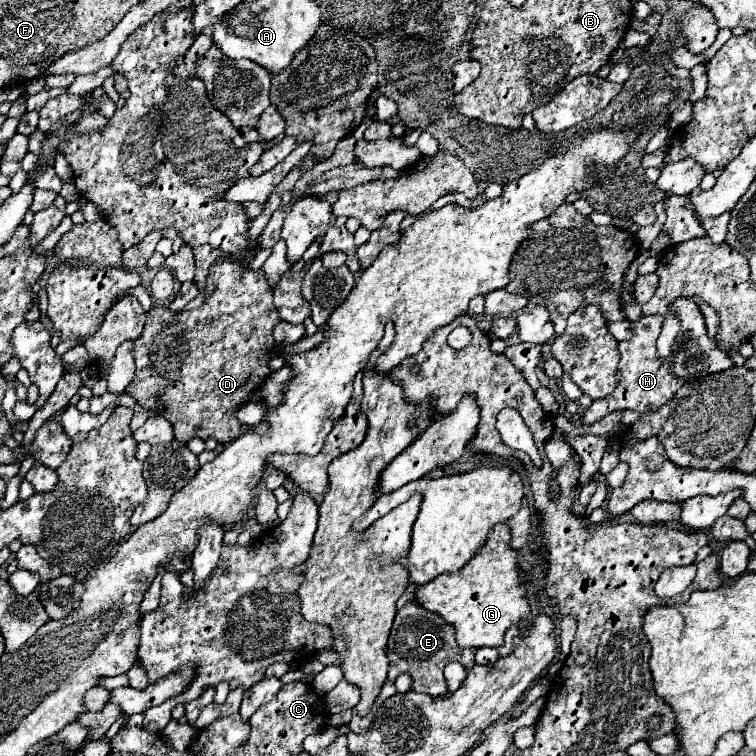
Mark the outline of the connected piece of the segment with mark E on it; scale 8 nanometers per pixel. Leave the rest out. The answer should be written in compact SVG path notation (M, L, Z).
M408 602L404 608L398 610L390 640L388 640L388 660L390 660L390 670L388 670L388 680L396 680L398 674L408 672L412 676L412 688L416 692L424 692L430 696L442 696L444 694L444 666L446 662L458 660L462 666L472 668L476 648L460 648L456 642L456 628L446 624L438 614L422 608L420 604Z

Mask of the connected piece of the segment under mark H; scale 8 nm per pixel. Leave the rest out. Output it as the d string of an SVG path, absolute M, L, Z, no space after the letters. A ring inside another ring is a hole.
M688 298L676 300L674 312L678 312L678 318L682 322L682 330L678 334L678 340L674 342L674 366L668 366L670 362L658 362L656 358L656 338L662 326L662 316L642 316L638 322L634 322L634 340L618 344L620 382L616 390L598 402L596 400L592 402L592 406L582 414L584 424L594 424L596 420L614 410L636 410L640 414L654 412L662 404L666 404L680 386L704 378L706 374L716 374L734 366L730 356L718 350L714 342L708 338L704 316L692 300Z

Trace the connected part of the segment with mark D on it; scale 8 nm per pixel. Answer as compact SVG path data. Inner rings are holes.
M218 258L210 266L210 272L208 272L208 278L206 278L206 290L202 294L198 294L192 302L188 302L188 306L184 310L172 314L170 308L152 308L146 316L148 316L148 320L144 324L142 334L136 340L132 340L134 342L132 354L134 354L134 362L136 362L136 374L134 374L134 380L126 388L126 394L132 396L144 410L150 410L154 414L166 416L172 422L172 426L174 426L174 438L180 444L186 444L192 438L206 440L210 436L214 436L218 442L232 442L232 440L236 440L240 436L240 422L236 418L236 412L248 402L248 398L252 396L252 392L258 390L266 382L266 378L270 376L268 362L278 356L278 346L274 342L272 330L280 322L280 318L278 318L278 312L276 312L276 308L272 304L272 290L270 290L268 282L266 282L264 272L262 270L250 270L250 268L242 266L242 264L234 264L230 258L224 258L224 260Z

